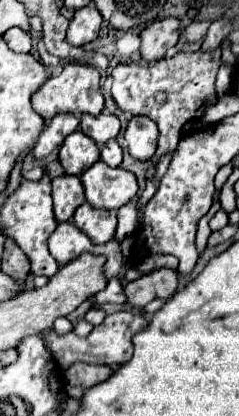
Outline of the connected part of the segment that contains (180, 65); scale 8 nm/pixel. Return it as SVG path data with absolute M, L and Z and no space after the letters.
M219 48L203 52L179 52L173 58L161 58L153 64L129 62L117 64L111 72L111 96L123 112L131 114L145 114L159 126L159 144L157 152L151 158L153 166L169 152L173 152L181 140L181 128L197 120L205 114L209 106L217 102L215 78L221 66L221 52Z

